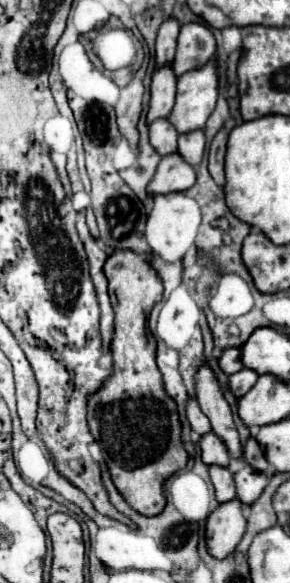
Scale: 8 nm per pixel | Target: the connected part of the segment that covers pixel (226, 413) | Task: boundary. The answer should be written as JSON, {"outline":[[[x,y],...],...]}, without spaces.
{"outline":[[[202,365],[196,375],[196,399],[202,413],[208,417],[212,425],[212,433],[216,433],[216,437],[224,441],[230,457],[242,459],[242,445],[238,439],[238,431],[234,427],[230,405],[222,397],[218,381],[208,365]]]}

